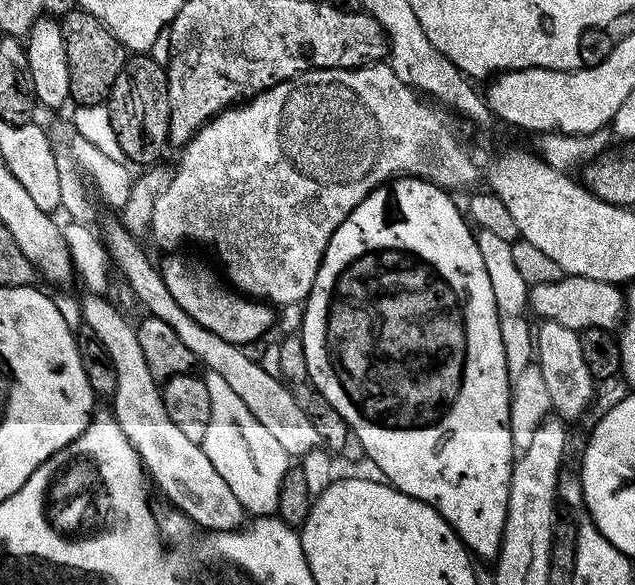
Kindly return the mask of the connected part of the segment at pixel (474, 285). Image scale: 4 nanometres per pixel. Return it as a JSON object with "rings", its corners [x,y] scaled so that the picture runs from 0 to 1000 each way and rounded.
{"rings":[[[644,299],[625,301],[589,323],[545,371],[539,386],[526,393],[501,455],[494,489],[483,513],[477,515],[479,542],[472,547],[469,573],[480,591],[482,632],[490,662],[504,670],[507,680],[513,680],[513,687],[520,687],[520,694],[539,708],[539,715],[545,715],[557,742],[564,742],[564,756],[570,756],[575,781],[581,788],[586,785],[600,807],[594,809],[619,834],[690,872],[690,879],[696,879],[696,885],[702,885],[706,897],[724,915],[726,926],[745,952],[757,950],[775,961],[787,949],[809,791],[809,761],[803,742],[803,687],[808,672],[800,670],[803,644],[791,591],[791,566],[786,562],[791,537],[781,528],[772,468],[765,468],[759,434],[753,429],[745,385],[734,374],[726,350],[723,356],[706,335],[710,333],[687,315]]]}

